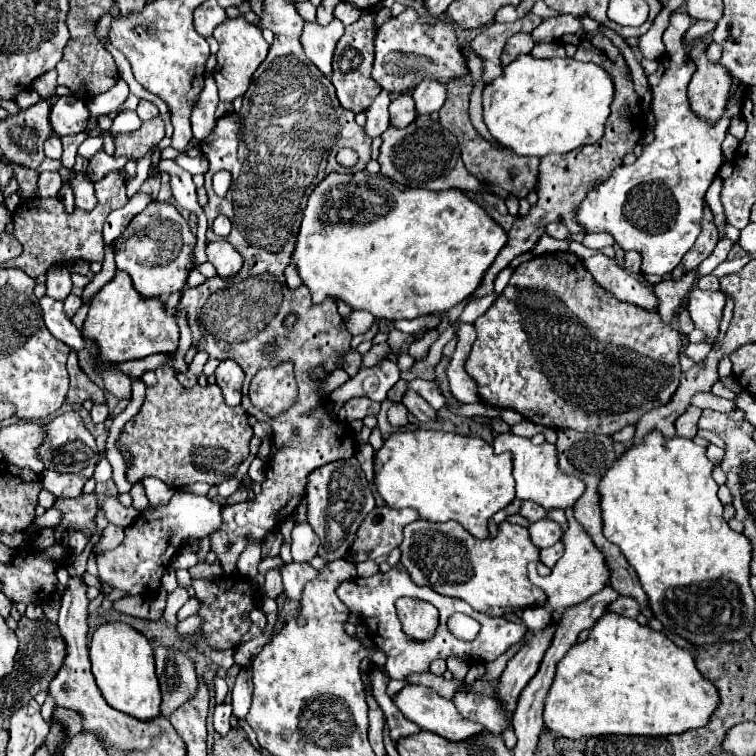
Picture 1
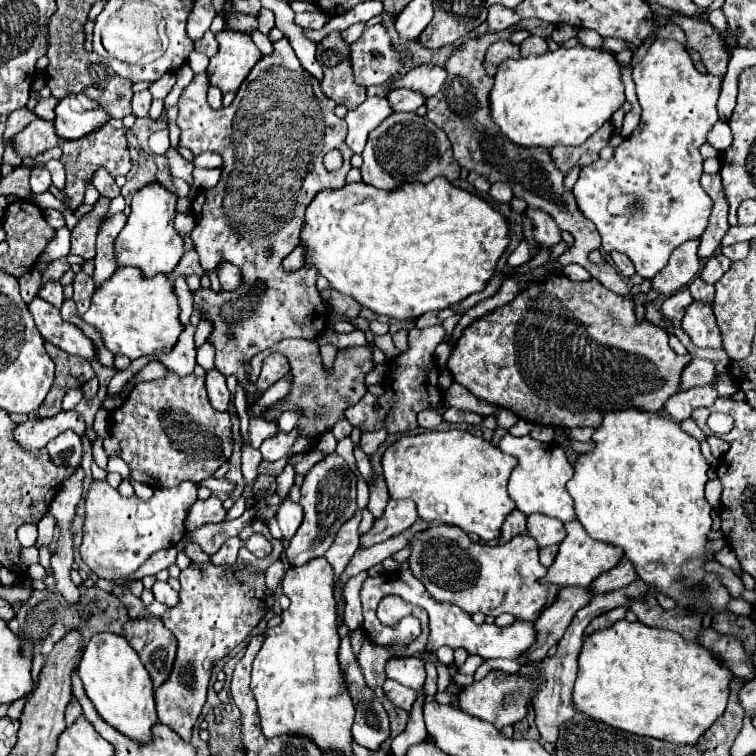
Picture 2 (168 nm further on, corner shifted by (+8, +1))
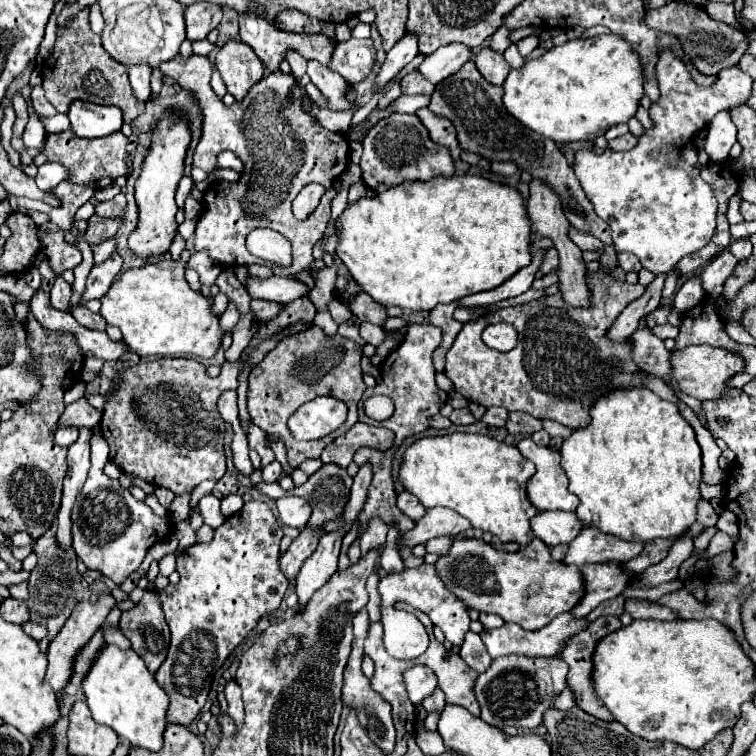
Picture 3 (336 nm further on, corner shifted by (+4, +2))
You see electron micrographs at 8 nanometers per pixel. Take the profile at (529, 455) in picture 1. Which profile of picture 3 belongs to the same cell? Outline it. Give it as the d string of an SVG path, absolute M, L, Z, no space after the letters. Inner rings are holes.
M530 436L522 438L516 448L524 458L536 466L534 476L528 480L526 496L536 510L568 510L574 512L578 498L568 492L568 476L560 466L560 452L534 444Z

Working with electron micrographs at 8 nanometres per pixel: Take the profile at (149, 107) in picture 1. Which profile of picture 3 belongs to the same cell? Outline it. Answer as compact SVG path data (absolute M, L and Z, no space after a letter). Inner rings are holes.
M132 66L130 68L130 84L132 92L140 102L148 102L152 90L150 90L150 74L152 70L148 66Z

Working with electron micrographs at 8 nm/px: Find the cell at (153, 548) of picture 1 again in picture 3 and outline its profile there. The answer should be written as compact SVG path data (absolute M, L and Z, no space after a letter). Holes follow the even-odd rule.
M94 436L90 444L92 466L88 472L88 480L72 510L72 548L76 556L86 564L86 568L98 570L116 584L122 584L132 572L140 568L146 552L160 540L158 530L154 528L160 516L156 516L150 506L136 500L128 490L124 490L118 480L112 480L104 474L104 466L108 462L106 440L102 436ZM112 530L120 532L112 538Z

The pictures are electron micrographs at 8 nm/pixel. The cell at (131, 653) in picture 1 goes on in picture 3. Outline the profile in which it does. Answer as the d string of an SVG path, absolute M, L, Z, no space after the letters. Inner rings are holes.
M104 644L82 686L92 718L98 724L110 726L120 740L128 740L132 746L140 746L152 752L162 748L168 694L158 686L154 674L148 672L144 658L138 656L132 648L120 650L114 644Z

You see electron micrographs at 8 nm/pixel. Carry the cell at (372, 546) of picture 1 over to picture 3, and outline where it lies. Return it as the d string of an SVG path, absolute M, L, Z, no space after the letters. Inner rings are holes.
M400 492L396 504L398 504L398 508L400 508L408 518L412 518L414 522L420 520L420 518L424 516L424 512L426 512L426 508L420 504L420 500L418 500L416 496L412 496L410 492Z

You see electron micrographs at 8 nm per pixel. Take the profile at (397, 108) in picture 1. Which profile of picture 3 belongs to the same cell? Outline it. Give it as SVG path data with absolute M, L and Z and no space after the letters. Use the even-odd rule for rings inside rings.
M416 70L416 72L408 74L406 78L402 78L400 88L402 88L402 94L406 94L406 96L414 96L414 94L430 96L434 90L434 84L426 82L426 78L422 74L418 74L418 70Z

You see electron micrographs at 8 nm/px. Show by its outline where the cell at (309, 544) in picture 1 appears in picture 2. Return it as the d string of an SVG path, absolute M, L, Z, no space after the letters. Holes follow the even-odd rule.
M286 497L284 503L280 505L278 513L276 513L276 521L278 521L278 525L282 529L282 535L286 539L292 539L292 535L298 531L300 523L302 523L302 517L304 517L304 513L302 513L300 503L294 503Z

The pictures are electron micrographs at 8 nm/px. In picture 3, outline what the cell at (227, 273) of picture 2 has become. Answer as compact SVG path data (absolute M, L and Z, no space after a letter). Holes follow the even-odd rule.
M250 276L246 280L246 290L250 298L258 300L274 300L274 302L292 302L308 292L308 288L300 282L292 282L286 278L270 276L270 278L256 278Z

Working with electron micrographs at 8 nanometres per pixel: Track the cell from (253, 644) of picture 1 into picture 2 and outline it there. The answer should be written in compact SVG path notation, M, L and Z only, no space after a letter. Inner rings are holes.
M278 559L276 563L272 563L268 569L266 569L266 587L270 589L276 589L280 585L284 577L284 561Z

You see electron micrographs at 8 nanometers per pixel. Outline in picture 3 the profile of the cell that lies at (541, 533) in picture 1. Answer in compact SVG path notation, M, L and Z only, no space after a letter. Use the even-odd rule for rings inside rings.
M538 512L530 524L534 536L538 536L550 548L570 544L582 530L582 524L574 512Z

